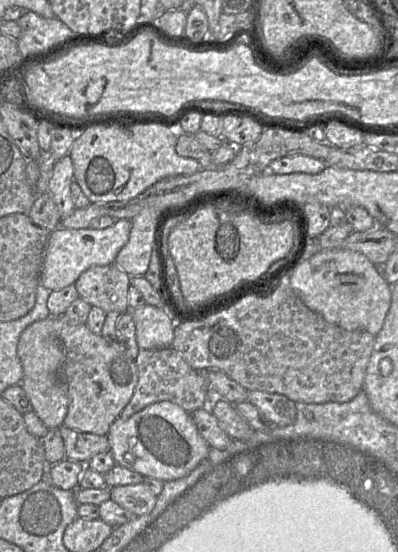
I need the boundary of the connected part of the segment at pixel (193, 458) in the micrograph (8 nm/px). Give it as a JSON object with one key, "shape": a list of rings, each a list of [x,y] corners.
{"shape":[[[169,401],[146,406],[127,419],[117,417],[107,433],[116,465],[167,482],[186,477],[208,457],[210,445],[200,435],[191,413]]]}

